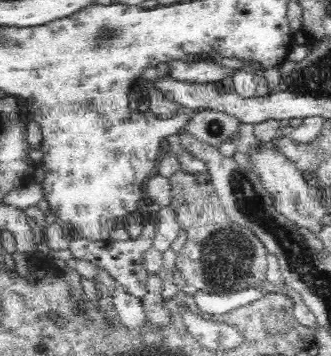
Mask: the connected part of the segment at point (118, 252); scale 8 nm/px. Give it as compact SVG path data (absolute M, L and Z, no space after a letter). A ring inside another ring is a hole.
M144 206L141 207L140 212L143 218L144 228L136 239L129 240L129 242L114 242L110 238L105 241L92 241L83 238L71 239L69 249L73 258L89 260L97 268L100 268L100 270L106 270L120 286L123 286L128 294L142 300L148 292L146 290L146 282L149 274L144 266L142 253L152 247L155 223L153 215Z

